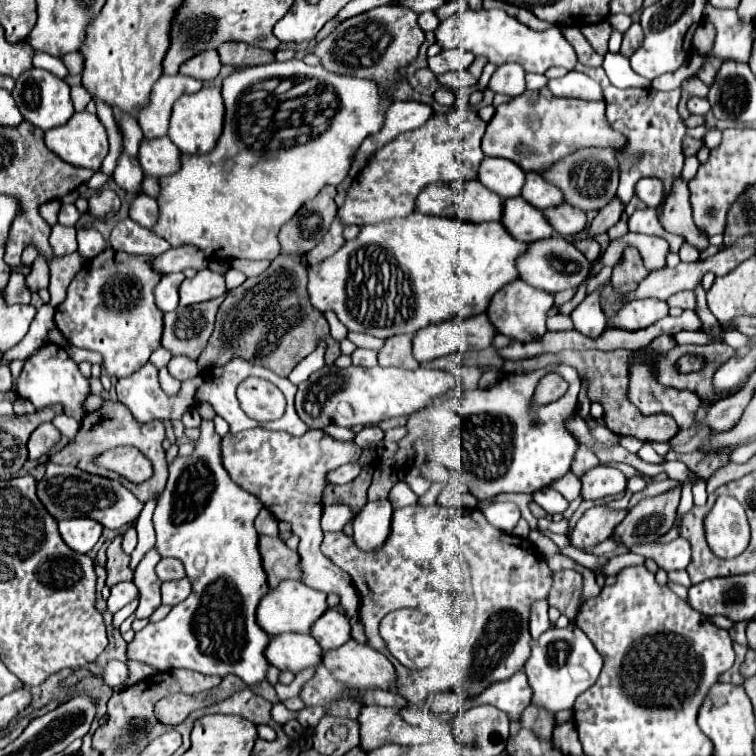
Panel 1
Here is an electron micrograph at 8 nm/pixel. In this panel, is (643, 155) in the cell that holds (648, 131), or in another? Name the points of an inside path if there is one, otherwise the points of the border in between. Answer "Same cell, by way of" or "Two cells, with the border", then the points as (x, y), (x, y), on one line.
Same cell, by way of (649, 143)

